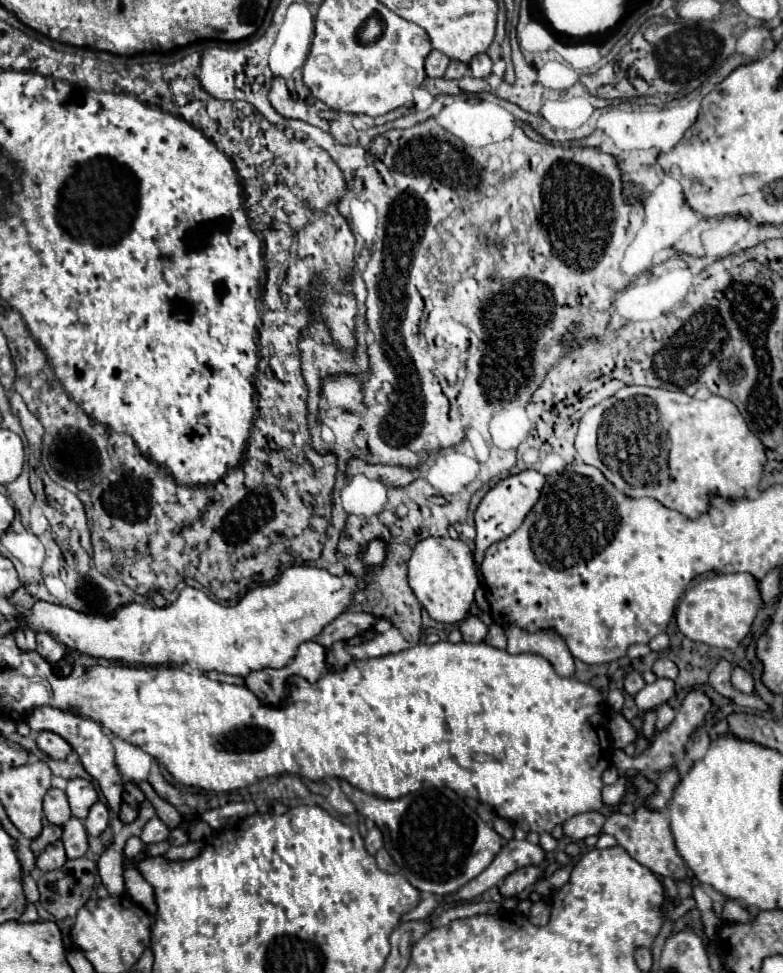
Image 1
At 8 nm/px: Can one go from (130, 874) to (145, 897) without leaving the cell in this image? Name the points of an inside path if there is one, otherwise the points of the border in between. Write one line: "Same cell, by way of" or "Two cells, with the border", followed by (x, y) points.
Same cell, by way of (136, 887)

